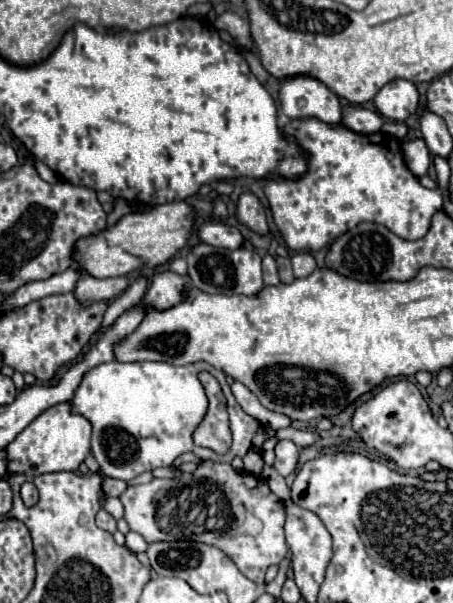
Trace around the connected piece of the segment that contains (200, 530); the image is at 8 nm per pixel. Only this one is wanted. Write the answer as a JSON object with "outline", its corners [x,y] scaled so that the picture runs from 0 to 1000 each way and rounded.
{"outline":[[[444,768],[430,784],[294,804],[280,808],[263,828],[276,841],[285,877],[311,884],[325,900],[422,894],[475,904],[497,914],[528,947],[563,967],[581,967],[589,940],[616,937],[634,920],[625,831],[594,811],[585,794],[567,801],[567,791],[519,784],[501,768]]]}

